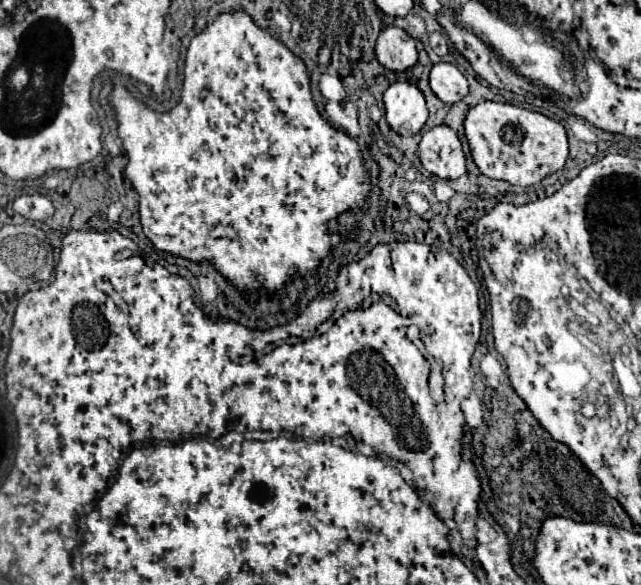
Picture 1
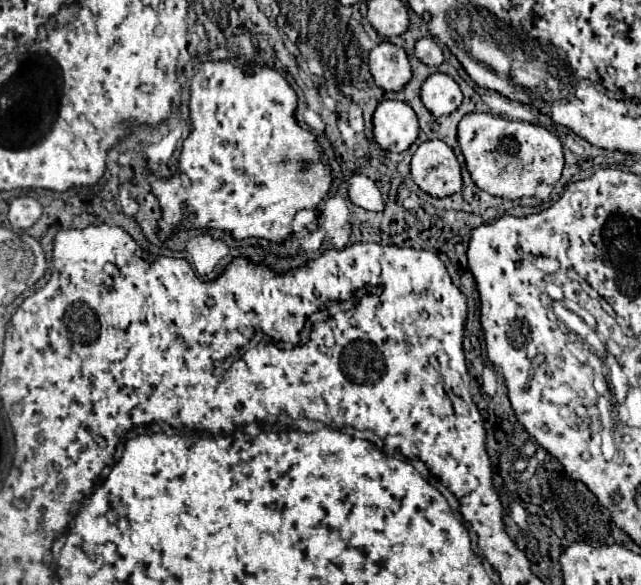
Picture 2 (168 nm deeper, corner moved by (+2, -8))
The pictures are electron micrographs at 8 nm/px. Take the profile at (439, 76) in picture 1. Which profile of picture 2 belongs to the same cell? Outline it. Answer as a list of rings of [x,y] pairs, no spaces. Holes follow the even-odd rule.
[[[433,73],[421,87],[421,101],[435,117],[441,117],[453,113],[461,105],[463,93],[449,75]]]

